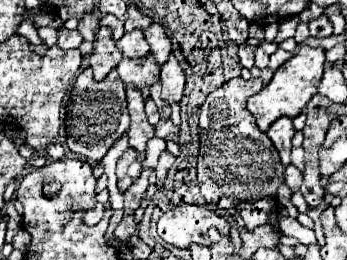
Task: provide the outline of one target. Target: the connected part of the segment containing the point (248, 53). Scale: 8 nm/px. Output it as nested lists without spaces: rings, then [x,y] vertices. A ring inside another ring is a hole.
[[[248,40],[246,44],[242,44],[240,48],[238,48],[238,56],[240,56],[240,64],[244,66],[244,68],[252,68],[254,66],[254,48],[258,46],[258,40]]]

